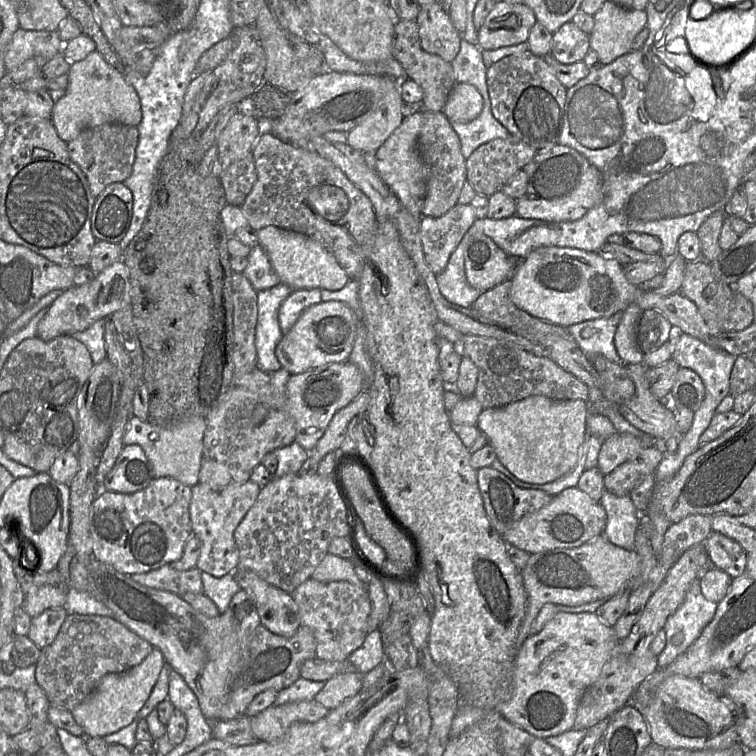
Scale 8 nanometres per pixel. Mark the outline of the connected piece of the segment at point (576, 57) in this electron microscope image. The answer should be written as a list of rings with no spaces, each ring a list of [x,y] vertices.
[[[572,20],[561,25],[552,34],[550,55],[562,64],[583,61],[589,50],[589,35]]]

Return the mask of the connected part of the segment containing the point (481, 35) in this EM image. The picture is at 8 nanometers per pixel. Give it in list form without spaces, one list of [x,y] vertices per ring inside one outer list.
[[[495,2],[477,32],[478,46],[481,50],[493,50],[526,42],[529,31],[536,22],[533,10],[525,4]]]

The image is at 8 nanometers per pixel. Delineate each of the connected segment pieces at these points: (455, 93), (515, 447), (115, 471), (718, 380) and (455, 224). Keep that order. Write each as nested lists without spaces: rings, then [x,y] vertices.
[[[459,82],[452,88],[443,107],[449,121],[468,123],[481,113],[483,99],[475,86]]]
[[[536,395],[503,407],[484,408],[476,426],[487,437],[497,459],[515,477],[530,484],[546,484],[575,467],[579,447],[585,440],[589,411],[590,406],[586,401],[558,401]]]
[[[124,445],[102,489],[134,493],[146,488],[154,478],[152,465],[139,445]]]
[[[682,333],[673,353],[680,367],[695,371],[705,386],[705,397],[700,408],[694,413],[693,423],[689,431],[680,437],[678,448],[674,453],[664,452],[662,460],[655,472],[656,484],[672,479],[682,467],[685,459],[699,447],[699,439],[715,416],[716,408],[722,399],[730,394],[730,375],[737,356],[720,350],[710,343],[699,340],[689,334]]]
[[[456,204],[438,218],[420,218],[423,256],[431,272],[440,274],[476,217],[469,204]]]

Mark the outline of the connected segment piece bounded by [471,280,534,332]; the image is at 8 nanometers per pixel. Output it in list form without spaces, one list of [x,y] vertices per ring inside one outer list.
[[[506,280],[482,293],[471,305],[480,320],[512,332],[521,330],[534,317],[519,309],[509,297],[511,281]]]

